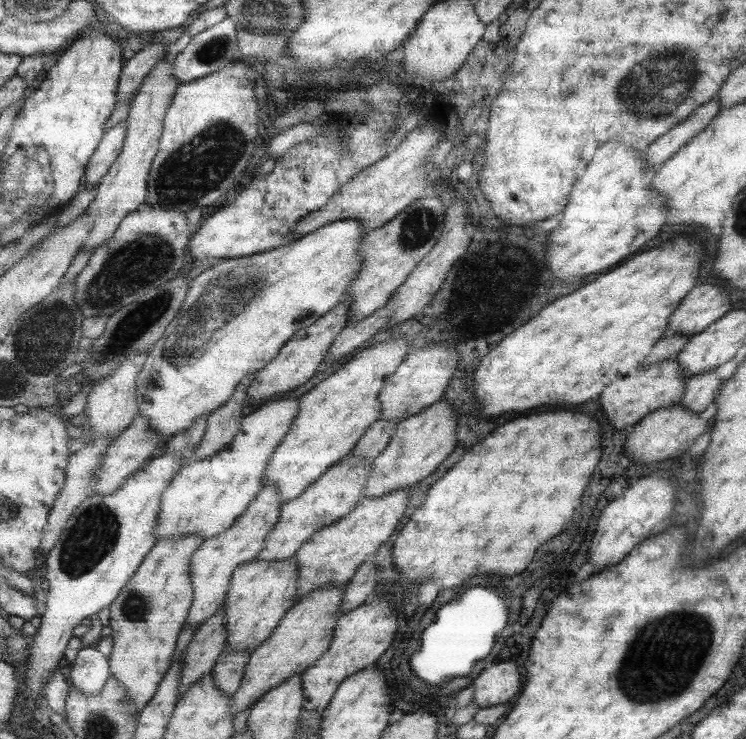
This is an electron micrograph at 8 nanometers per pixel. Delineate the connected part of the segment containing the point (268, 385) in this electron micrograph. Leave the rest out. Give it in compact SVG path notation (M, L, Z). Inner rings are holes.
M342 302L324 317L320 317L314 324L295 334L289 344L286 344L285 348L282 348L281 352L258 372L257 380L254 380L252 386L249 387L250 406L257 405L258 402L266 404L266 400L274 396L283 396L286 392L308 382L316 374L319 364L326 359L326 351L332 345L336 335L346 325L351 324L350 313L352 312L353 307L350 306L350 302Z

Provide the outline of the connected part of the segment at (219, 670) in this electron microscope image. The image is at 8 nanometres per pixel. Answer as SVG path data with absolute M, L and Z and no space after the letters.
M228 650L218 658L217 664L211 670L211 676L216 688L226 692L226 696L231 697L238 690L250 655L252 655L250 650L242 650L242 652Z

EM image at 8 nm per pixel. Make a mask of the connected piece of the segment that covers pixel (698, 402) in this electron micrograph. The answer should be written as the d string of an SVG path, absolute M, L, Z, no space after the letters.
M717 368L706 370L705 373L690 377L688 386L685 387L685 395L679 403L686 406L686 411L699 414L713 403L724 382L716 370Z

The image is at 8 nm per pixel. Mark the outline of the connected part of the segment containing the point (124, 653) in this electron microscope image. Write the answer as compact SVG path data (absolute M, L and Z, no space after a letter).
M201 535L160 540L145 556L144 564L126 582L110 605L110 628L114 648L110 653L111 676L129 691L138 712L153 700L173 664L177 640L185 628L195 596L193 554L204 544Z

